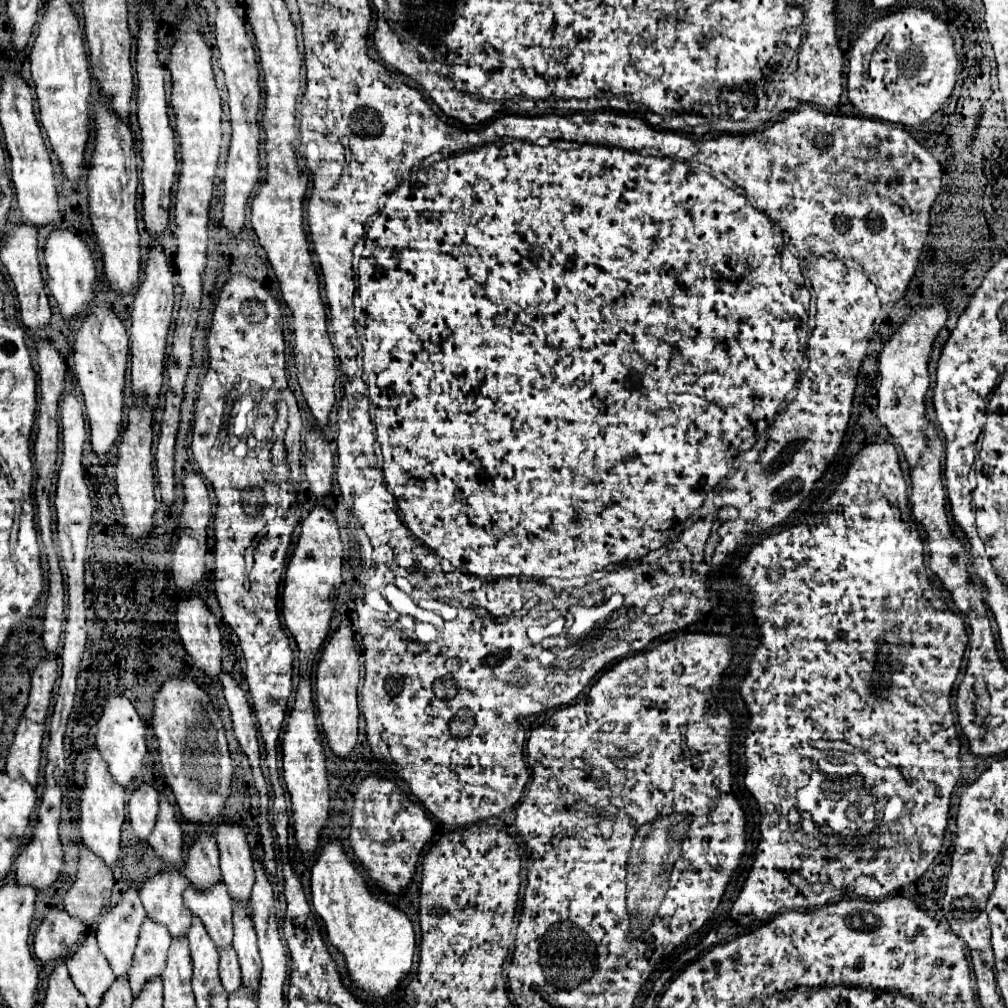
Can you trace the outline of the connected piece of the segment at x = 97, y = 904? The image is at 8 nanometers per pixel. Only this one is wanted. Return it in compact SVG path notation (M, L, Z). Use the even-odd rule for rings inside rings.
M82 844L74 882L66 890L66 896L62 900L64 910L72 916L78 916L86 924L92 924L94 918L100 916L106 908L112 886L112 872L106 868L100 856L96 856Z

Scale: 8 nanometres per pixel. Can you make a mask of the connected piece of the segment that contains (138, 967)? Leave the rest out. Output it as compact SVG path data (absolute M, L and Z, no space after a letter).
M144 918L134 960L128 970L128 980L130 980L134 996L148 982L148 978L162 974L170 940L172 936L168 928L164 928L164 924L158 924L152 918Z

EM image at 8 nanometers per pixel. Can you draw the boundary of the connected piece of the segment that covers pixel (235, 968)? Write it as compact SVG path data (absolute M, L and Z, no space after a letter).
M232 946L220 950L220 978L222 978L222 984L224 984L226 992L234 992L242 984L238 956L236 956Z

